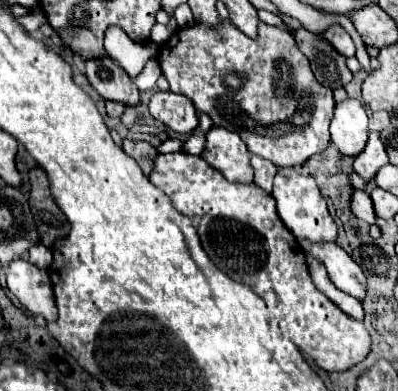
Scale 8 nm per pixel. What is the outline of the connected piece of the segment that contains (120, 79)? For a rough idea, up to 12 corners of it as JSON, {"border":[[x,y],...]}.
{"border":[[113,59],[85,61],[103,99],[137,105],[139,89]]}

